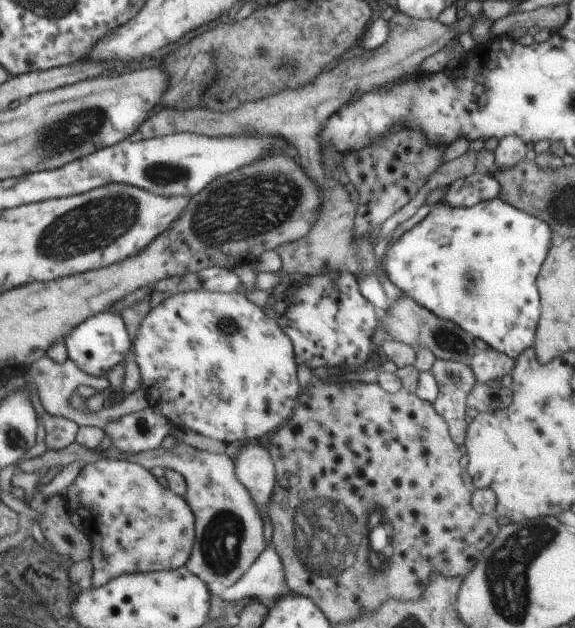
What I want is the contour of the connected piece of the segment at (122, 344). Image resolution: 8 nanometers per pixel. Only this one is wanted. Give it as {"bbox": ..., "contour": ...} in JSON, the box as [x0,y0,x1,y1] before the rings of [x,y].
{"bbox":[62,311,131,378],"contour":[[[104,311],[100,316],[92,316],[88,324],[80,324],[80,328],[74,328],[62,342],[66,345],[68,359],[74,361],[82,372],[91,377],[106,378],[108,369],[126,360],[131,351],[131,340],[123,318],[108,311]]]}

